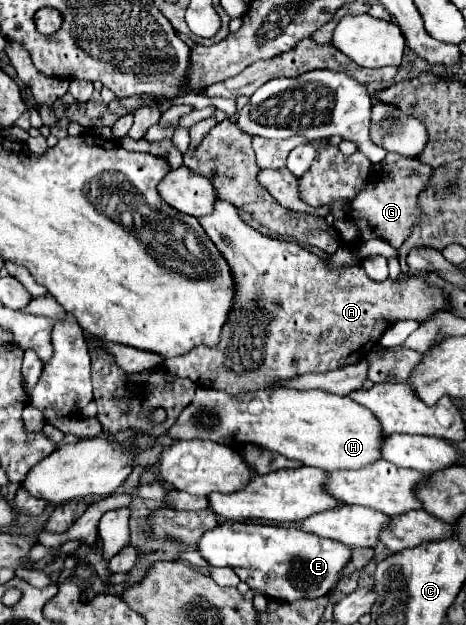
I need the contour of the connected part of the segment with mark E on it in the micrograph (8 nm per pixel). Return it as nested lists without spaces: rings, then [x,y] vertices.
[[[225,522],[203,534],[199,552],[211,566],[245,568],[245,582],[249,588],[263,590],[279,602],[331,594],[341,580],[341,570],[351,560],[351,546],[305,532],[295,524],[263,526]]]

